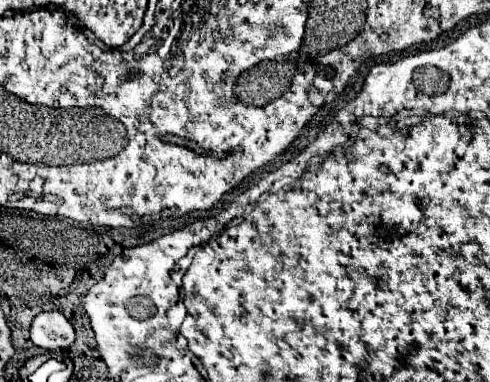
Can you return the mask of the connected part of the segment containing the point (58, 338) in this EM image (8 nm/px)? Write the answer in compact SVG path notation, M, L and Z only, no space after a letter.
M57 310L39 312L31 322L31 342L43 350L65 350L75 340L71 322Z

